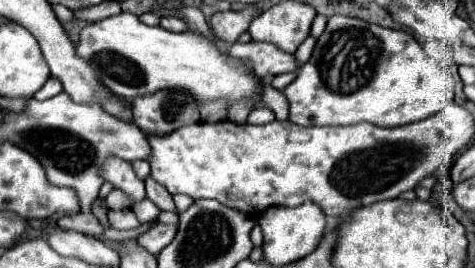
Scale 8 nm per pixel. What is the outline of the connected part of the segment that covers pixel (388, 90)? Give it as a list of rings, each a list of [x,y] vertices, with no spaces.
[[[331,16],[325,32],[317,38],[311,58],[299,68],[297,78],[283,94],[289,100],[289,120],[299,126],[371,122],[381,128],[393,128],[423,120],[445,108],[453,100],[453,78],[423,52],[411,34],[365,24],[363,20],[349,16]]]

